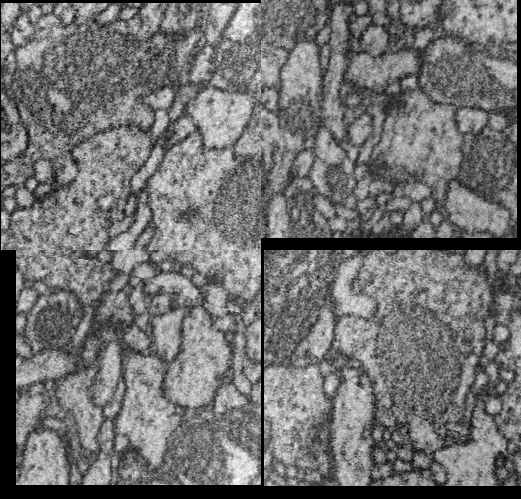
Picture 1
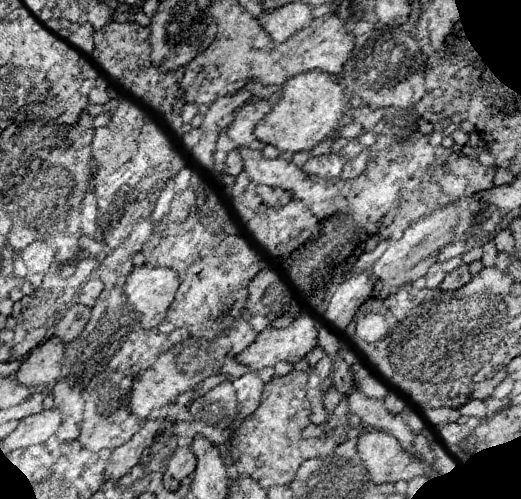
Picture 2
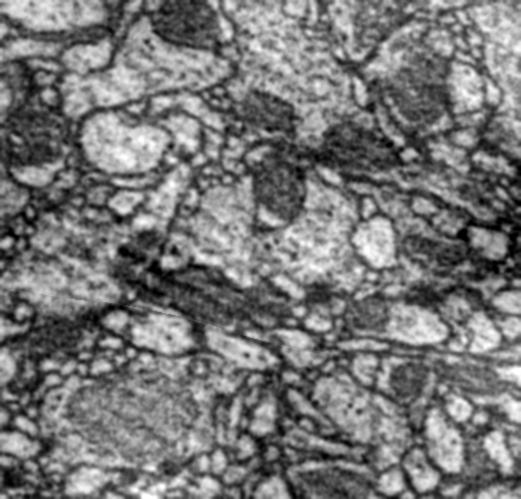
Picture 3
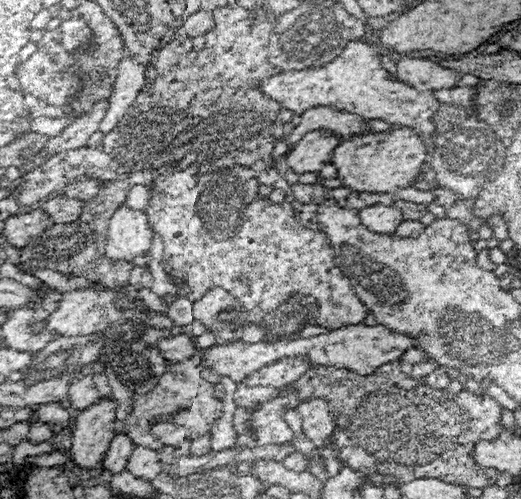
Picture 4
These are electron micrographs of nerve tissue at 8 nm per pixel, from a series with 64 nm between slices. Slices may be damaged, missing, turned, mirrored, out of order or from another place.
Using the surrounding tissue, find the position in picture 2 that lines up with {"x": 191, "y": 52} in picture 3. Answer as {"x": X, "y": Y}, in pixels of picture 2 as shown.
{"x": 195, "y": 68}

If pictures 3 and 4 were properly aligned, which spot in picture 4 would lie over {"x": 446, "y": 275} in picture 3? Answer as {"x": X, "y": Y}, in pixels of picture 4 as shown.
{"x": 58, "y": 262}

